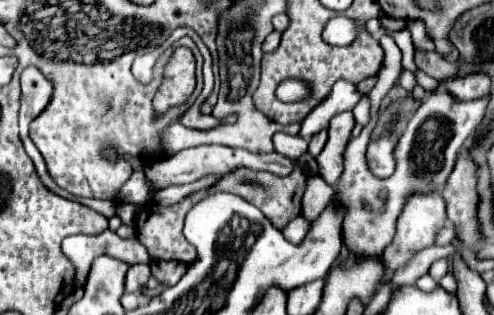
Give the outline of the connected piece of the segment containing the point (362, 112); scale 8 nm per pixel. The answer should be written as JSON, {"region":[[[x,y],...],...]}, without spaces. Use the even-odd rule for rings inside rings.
{"region":[[[362,96],[362,100],[356,104],[356,108],[354,108],[354,118],[356,118],[356,122],[362,124],[362,126],[366,126],[366,124],[370,122],[370,100],[368,100],[368,96]]]}

